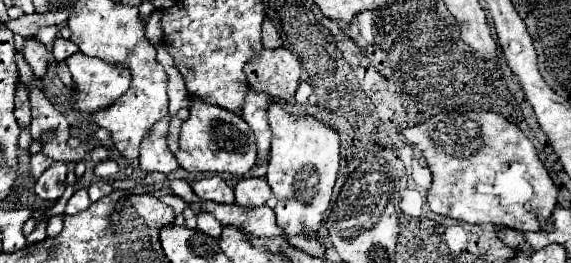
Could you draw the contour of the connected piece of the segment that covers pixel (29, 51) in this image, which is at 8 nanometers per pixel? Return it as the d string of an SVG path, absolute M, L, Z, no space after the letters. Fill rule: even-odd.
M25 38L25 52L23 52L27 64L31 66L33 74L37 78L45 78L47 74L47 64L49 64L49 52L45 48L45 44L37 42L37 40L31 40L31 38Z

